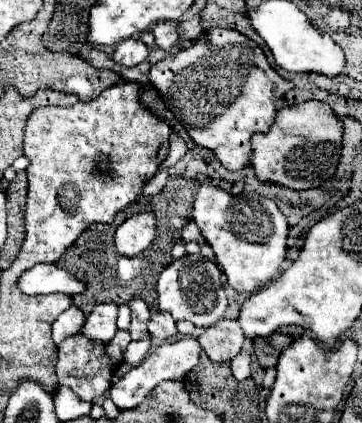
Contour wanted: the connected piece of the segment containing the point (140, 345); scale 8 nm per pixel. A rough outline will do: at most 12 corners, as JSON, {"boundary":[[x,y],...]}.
{"boundary":[[131,341],[125,361],[137,365],[147,357],[151,341]]}

